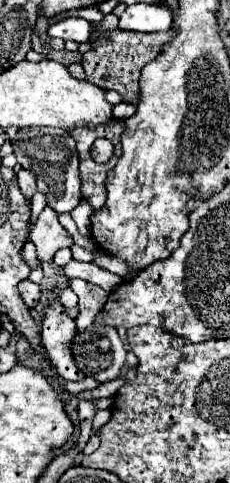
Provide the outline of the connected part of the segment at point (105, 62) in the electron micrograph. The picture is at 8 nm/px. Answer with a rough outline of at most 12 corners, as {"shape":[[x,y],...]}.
{"shape":[[116,29],[82,55],[86,81],[140,99],[140,71],[176,29]]}

